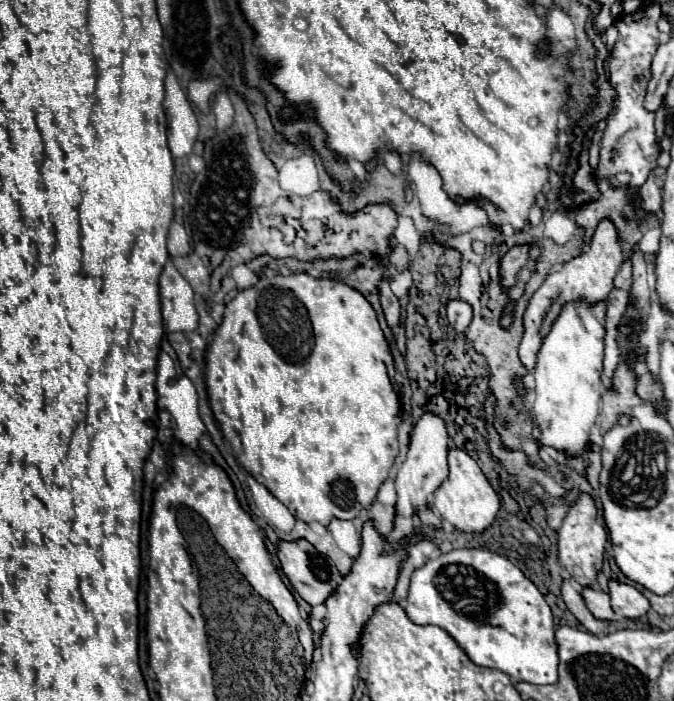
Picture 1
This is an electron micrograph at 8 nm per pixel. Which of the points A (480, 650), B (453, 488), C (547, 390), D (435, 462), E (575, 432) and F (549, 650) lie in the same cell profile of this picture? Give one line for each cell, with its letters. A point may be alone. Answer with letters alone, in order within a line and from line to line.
A F
B
C E
D

